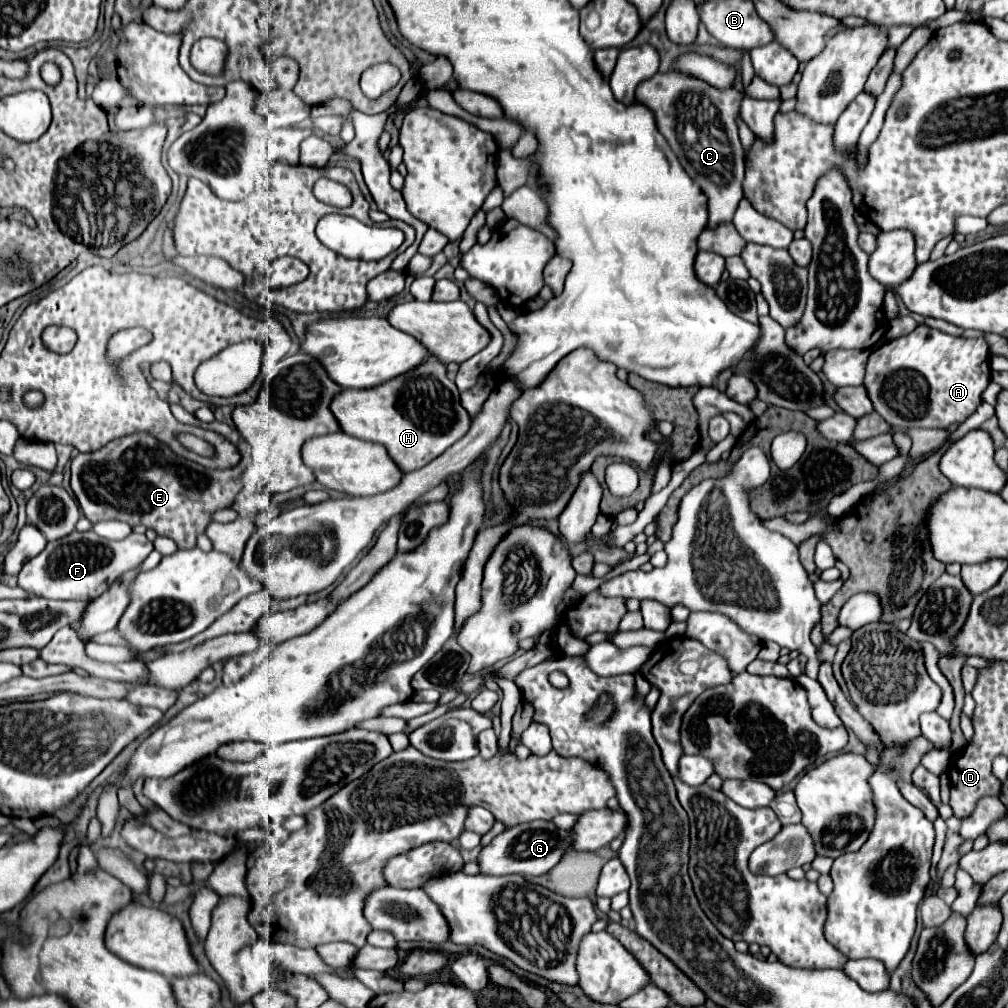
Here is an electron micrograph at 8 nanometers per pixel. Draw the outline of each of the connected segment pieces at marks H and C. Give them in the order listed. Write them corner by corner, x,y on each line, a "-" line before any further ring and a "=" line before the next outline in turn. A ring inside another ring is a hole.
430,358
416,370
406,372
376,388
344,390
332,400
330,410
336,416
344,434
350,434
360,440
384,444
388,448
388,454
400,466
402,472
414,472
414,470
430,464
436,456
440,456
446,448
450,448
456,440
460,440
470,428
470,416
460,404
460,392
458,392
456,384
446,378
446,366
436,358
=
666,72
654,74
642,82
636,90
636,100
652,110
660,134
668,140
670,148
678,156
682,168
700,186
708,198
708,224
716,228
730,222
738,202
744,198
744,150
738,138
736,118
740,116
742,92
736,88
718,90
702,80
694,80
684,74
-
688,128
694,128
688,132

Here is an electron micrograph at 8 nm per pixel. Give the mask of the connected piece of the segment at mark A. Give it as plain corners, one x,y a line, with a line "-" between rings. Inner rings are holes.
924,324
916,326
910,334
902,336
902,338
896,338
896,340
890,340
884,346
876,348
870,354
870,360
868,360
868,366
866,366
866,378
864,378
864,386
868,390
868,396
870,396
876,412
894,428
948,428
950,424
964,422
982,402
982,392
986,390
988,384
990,384
990,348
988,348
988,342
984,338
958,338
958,336
950,336
950,334
944,334
940,330
928,328

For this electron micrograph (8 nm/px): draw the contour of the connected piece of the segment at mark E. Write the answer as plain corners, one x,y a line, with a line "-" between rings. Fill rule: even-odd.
134,432
130,436
108,442
108,446
96,452
80,452
72,458
72,490
78,498
78,504
84,516
96,524
100,520
122,520
130,526
144,524
146,528
154,528
160,536
172,538
180,548
192,548
196,544
196,536
206,530
212,522
212,514
232,506
234,496
240,486
236,482
240,474
240,466
226,470
212,470
182,456
176,456
166,444
160,444
148,432

